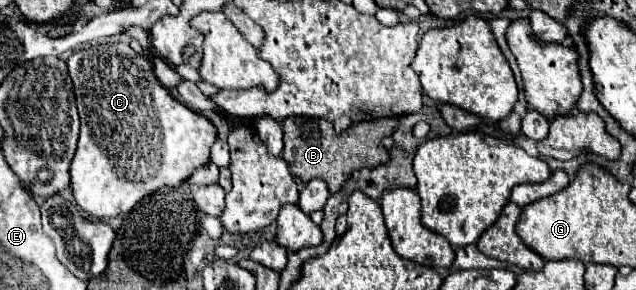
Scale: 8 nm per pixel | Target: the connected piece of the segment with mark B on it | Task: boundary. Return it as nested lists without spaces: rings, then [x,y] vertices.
[[[294,116],[282,122],[284,128],[284,152],[282,158],[292,164],[292,174],[302,182],[310,182],[312,178],[320,178],[328,184],[330,192],[338,192],[352,176],[354,170],[360,168],[374,168],[386,164],[390,160],[390,150],[382,144],[386,136],[392,136],[394,128],[398,126],[396,118],[376,120],[376,122],[360,122],[354,124],[348,132],[336,134],[332,124],[322,118],[308,118],[308,116]]]

